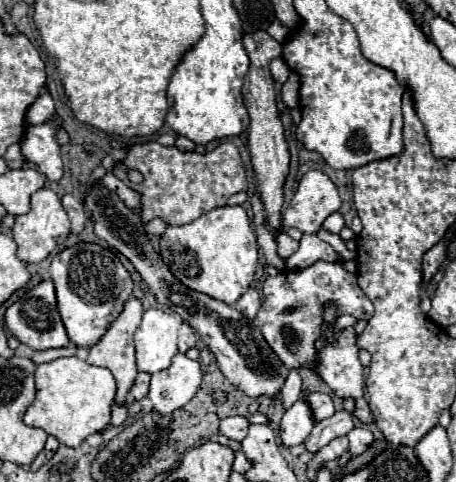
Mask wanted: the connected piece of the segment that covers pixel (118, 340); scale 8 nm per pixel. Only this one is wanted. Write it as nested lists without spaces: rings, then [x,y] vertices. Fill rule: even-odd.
[[[130,297],[124,305],[124,311],[120,313],[120,317],[110,325],[110,329],[106,331],[106,335],[90,349],[90,355],[88,355],[88,363],[90,365],[98,365],[98,367],[106,367],[112,371],[114,379],[116,379],[116,385],[118,385],[118,391],[116,391],[116,405],[124,405],[126,403],[126,395],[130,391],[130,387],[134,385],[134,379],[138,375],[138,369],[136,369],[136,359],[134,359],[134,331],[138,329],[140,325],[140,319],[142,319],[142,303],[136,299],[136,297]]]

